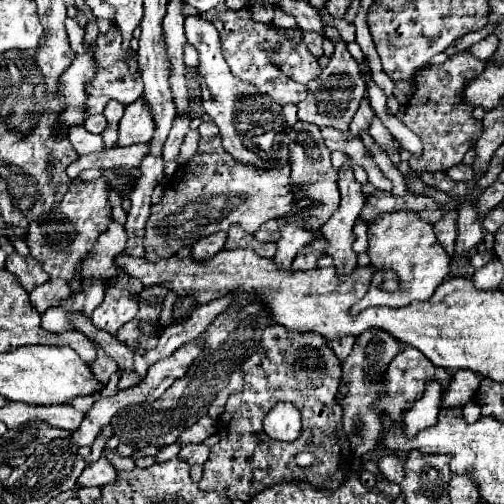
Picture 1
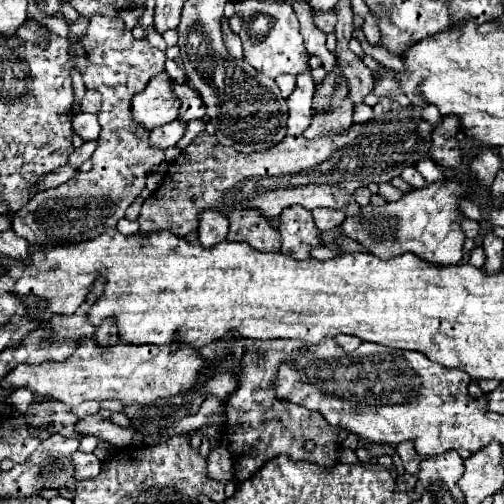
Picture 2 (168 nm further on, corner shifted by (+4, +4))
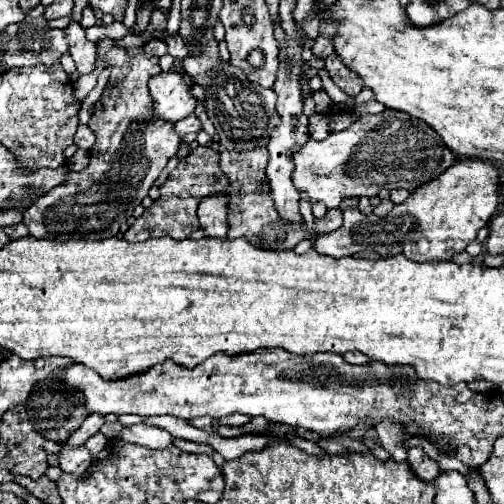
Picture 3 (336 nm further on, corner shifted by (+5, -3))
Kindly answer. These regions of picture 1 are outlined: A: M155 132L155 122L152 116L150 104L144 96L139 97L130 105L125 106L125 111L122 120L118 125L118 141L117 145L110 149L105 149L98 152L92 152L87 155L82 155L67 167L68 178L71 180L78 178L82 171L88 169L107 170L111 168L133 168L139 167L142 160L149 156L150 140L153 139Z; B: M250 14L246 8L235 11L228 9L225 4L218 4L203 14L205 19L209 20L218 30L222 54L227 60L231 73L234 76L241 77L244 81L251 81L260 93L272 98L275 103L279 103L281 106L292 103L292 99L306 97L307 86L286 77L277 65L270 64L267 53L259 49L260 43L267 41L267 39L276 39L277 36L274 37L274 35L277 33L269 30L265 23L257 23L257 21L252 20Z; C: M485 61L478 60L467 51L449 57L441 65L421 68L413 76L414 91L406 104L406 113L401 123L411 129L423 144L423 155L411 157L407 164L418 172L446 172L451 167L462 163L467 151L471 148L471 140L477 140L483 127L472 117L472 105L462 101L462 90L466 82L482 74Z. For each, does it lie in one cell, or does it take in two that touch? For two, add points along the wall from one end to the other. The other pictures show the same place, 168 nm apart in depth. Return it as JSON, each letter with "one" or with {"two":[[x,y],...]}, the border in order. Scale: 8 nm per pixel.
{"A":{"two":[[148,143],[137,142],[117,145]]},"B":"one","C":"one"}

